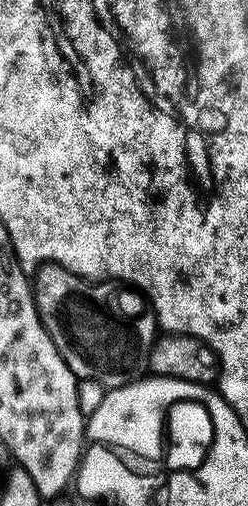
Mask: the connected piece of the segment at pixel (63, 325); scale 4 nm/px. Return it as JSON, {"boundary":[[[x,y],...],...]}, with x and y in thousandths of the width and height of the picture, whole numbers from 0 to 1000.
{"boundary":[[[214,522],[157,526],[129,549],[153,623],[169,628],[194,664],[210,664],[210,680],[226,680],[242,704],[266,713],[302,747],[387,751],[431,767],[512,763],[520,755],[560,753],[605,729],[605,692],[621,686],[629,666],[629,630],[605,617],[585,617],[560,628],[520,628],[500,615],[472,613],[444,599],[440,577],[395,565],[407,563],[367,561],[323,543],[274,538],[254,526]]]}

